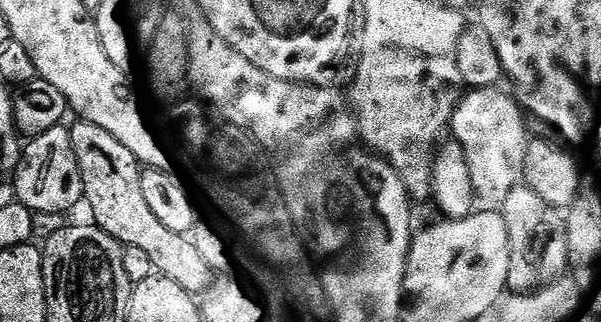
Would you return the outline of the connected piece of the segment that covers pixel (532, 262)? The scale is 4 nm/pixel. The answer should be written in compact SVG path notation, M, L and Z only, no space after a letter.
M519 183L511 184L509 193L505 194L504 200L506 201L500 206L500 212L502 217L505 218L506 222L508 223L508 235L510 236L510 285L516 287L516 285L534 285L530 287L538 287L541 286L543 283L550 283L555 280L554 277L557 273L562 272L566 264L569 261L572 261L572 254L570 252L570 240L568 239L568 227L566 226L566 218L567 214L565 212L562 213L557 204L555 202L550 201L549 198L545 197L534 187L534 185L530 183L523 183L524 185L518 185Z

